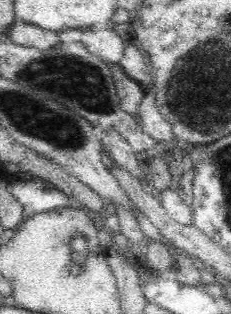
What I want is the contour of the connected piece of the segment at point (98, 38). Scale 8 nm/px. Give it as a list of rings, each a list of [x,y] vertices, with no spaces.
[[[110,26],[86,29],[81,41],[92,54],[108,64],[118,65],[124,54],[124,41]]]

